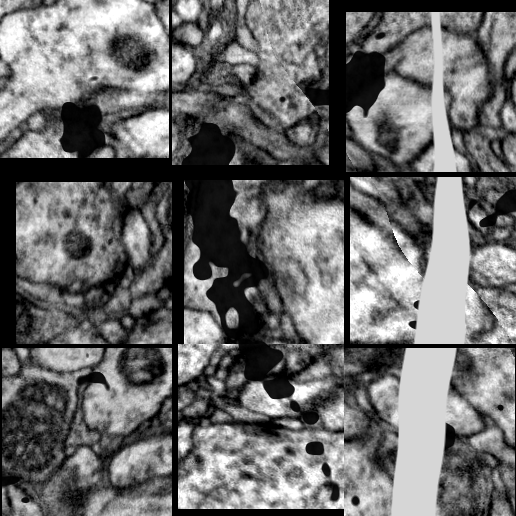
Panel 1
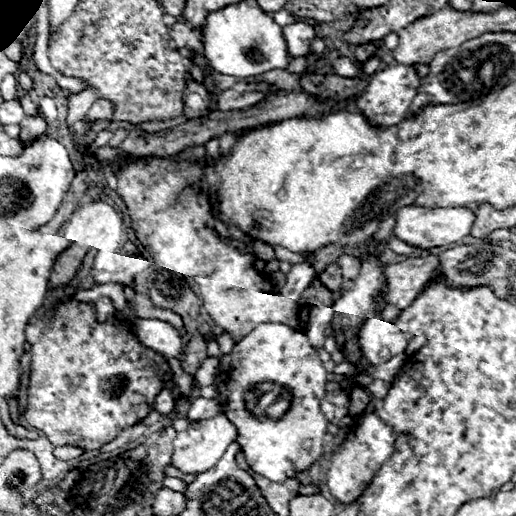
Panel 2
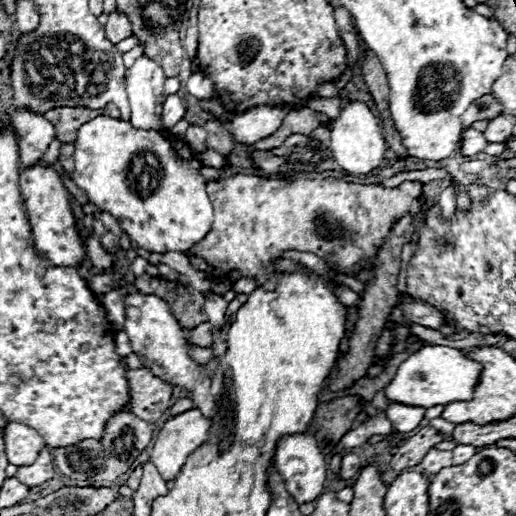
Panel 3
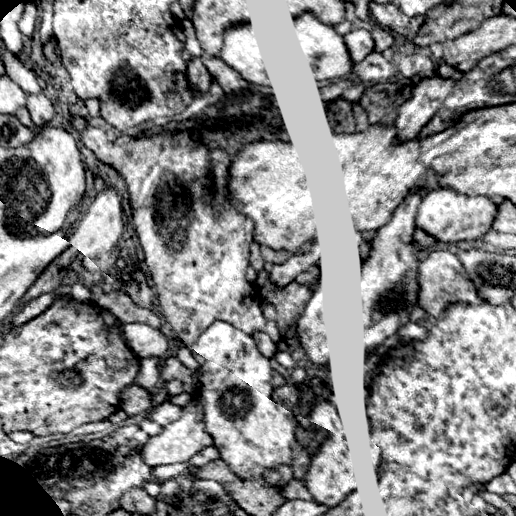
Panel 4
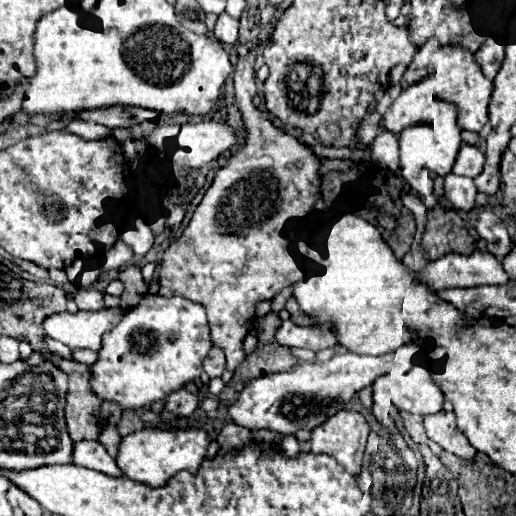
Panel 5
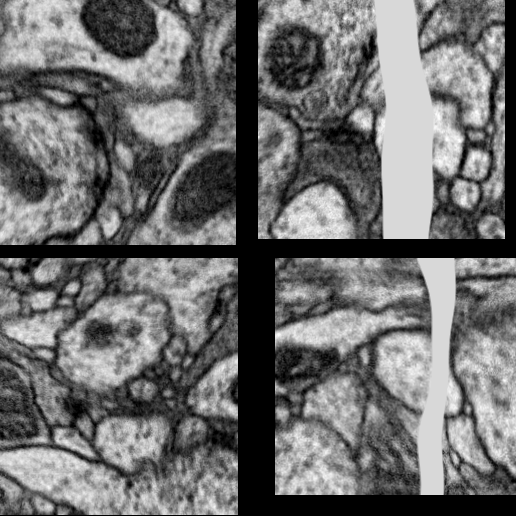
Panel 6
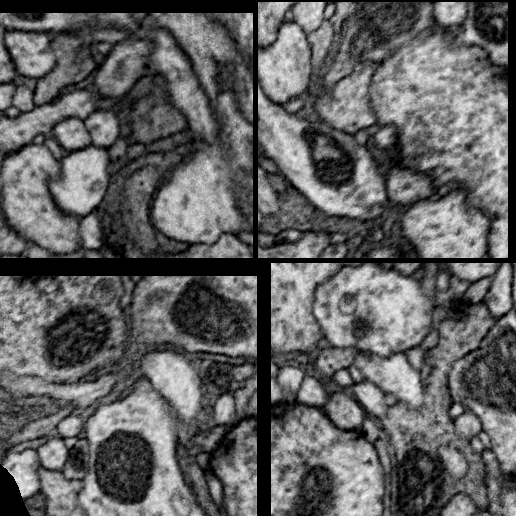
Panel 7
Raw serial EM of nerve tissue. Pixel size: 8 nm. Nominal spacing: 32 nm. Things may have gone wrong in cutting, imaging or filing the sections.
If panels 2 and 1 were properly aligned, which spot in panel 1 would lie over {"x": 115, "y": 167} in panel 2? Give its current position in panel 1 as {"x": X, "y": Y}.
{"x": 211, "y": 114}

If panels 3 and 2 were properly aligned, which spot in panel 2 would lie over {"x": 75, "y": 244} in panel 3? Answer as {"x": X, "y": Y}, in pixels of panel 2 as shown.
{"x": 365, "y": 423}

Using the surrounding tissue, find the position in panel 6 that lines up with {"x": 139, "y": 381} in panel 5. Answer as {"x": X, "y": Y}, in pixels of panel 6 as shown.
{"x": 101, "y": 373}

